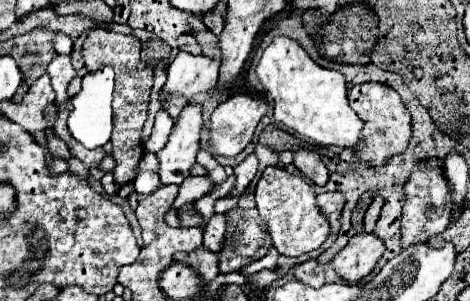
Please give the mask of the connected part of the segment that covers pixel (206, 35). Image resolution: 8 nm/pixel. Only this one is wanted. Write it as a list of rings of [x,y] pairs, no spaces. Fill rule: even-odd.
[[[191,16],[191,18],[189,18],[189,26],[195,26],[193,36],[195,36],[197,44],[201,46],[201,54],[219,60],[219,58],[221,58],[221,56],[219,56],[219,54],[221,54],[221,50],[219,50],[219,40],[217,40],[217,36],[215,36],[211,30],[205,28],[201,16]]]

